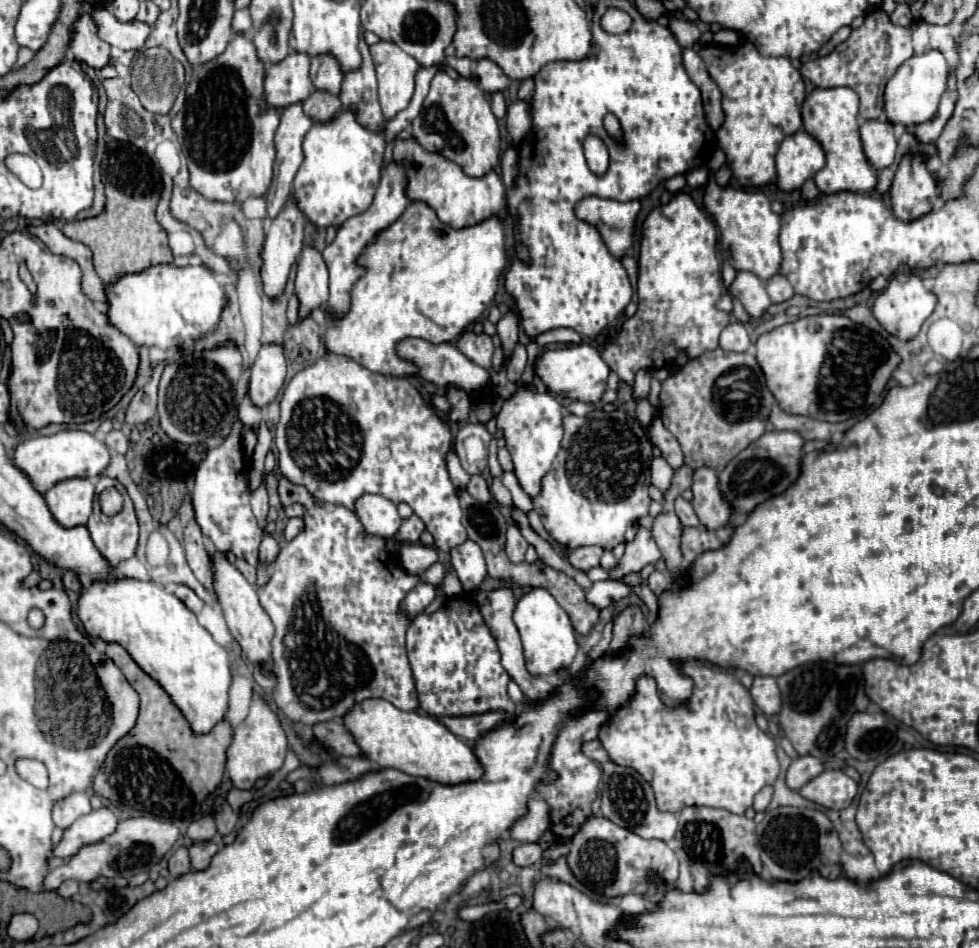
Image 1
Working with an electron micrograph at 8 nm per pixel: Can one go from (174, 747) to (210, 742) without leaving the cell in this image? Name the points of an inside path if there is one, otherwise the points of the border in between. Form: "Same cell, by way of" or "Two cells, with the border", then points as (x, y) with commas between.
Same cell, by way of (192, 742)

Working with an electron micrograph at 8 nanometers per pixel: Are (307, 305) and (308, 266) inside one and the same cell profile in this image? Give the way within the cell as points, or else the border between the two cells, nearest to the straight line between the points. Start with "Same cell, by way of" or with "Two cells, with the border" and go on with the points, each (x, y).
Same cell, by way of (310, 282)

